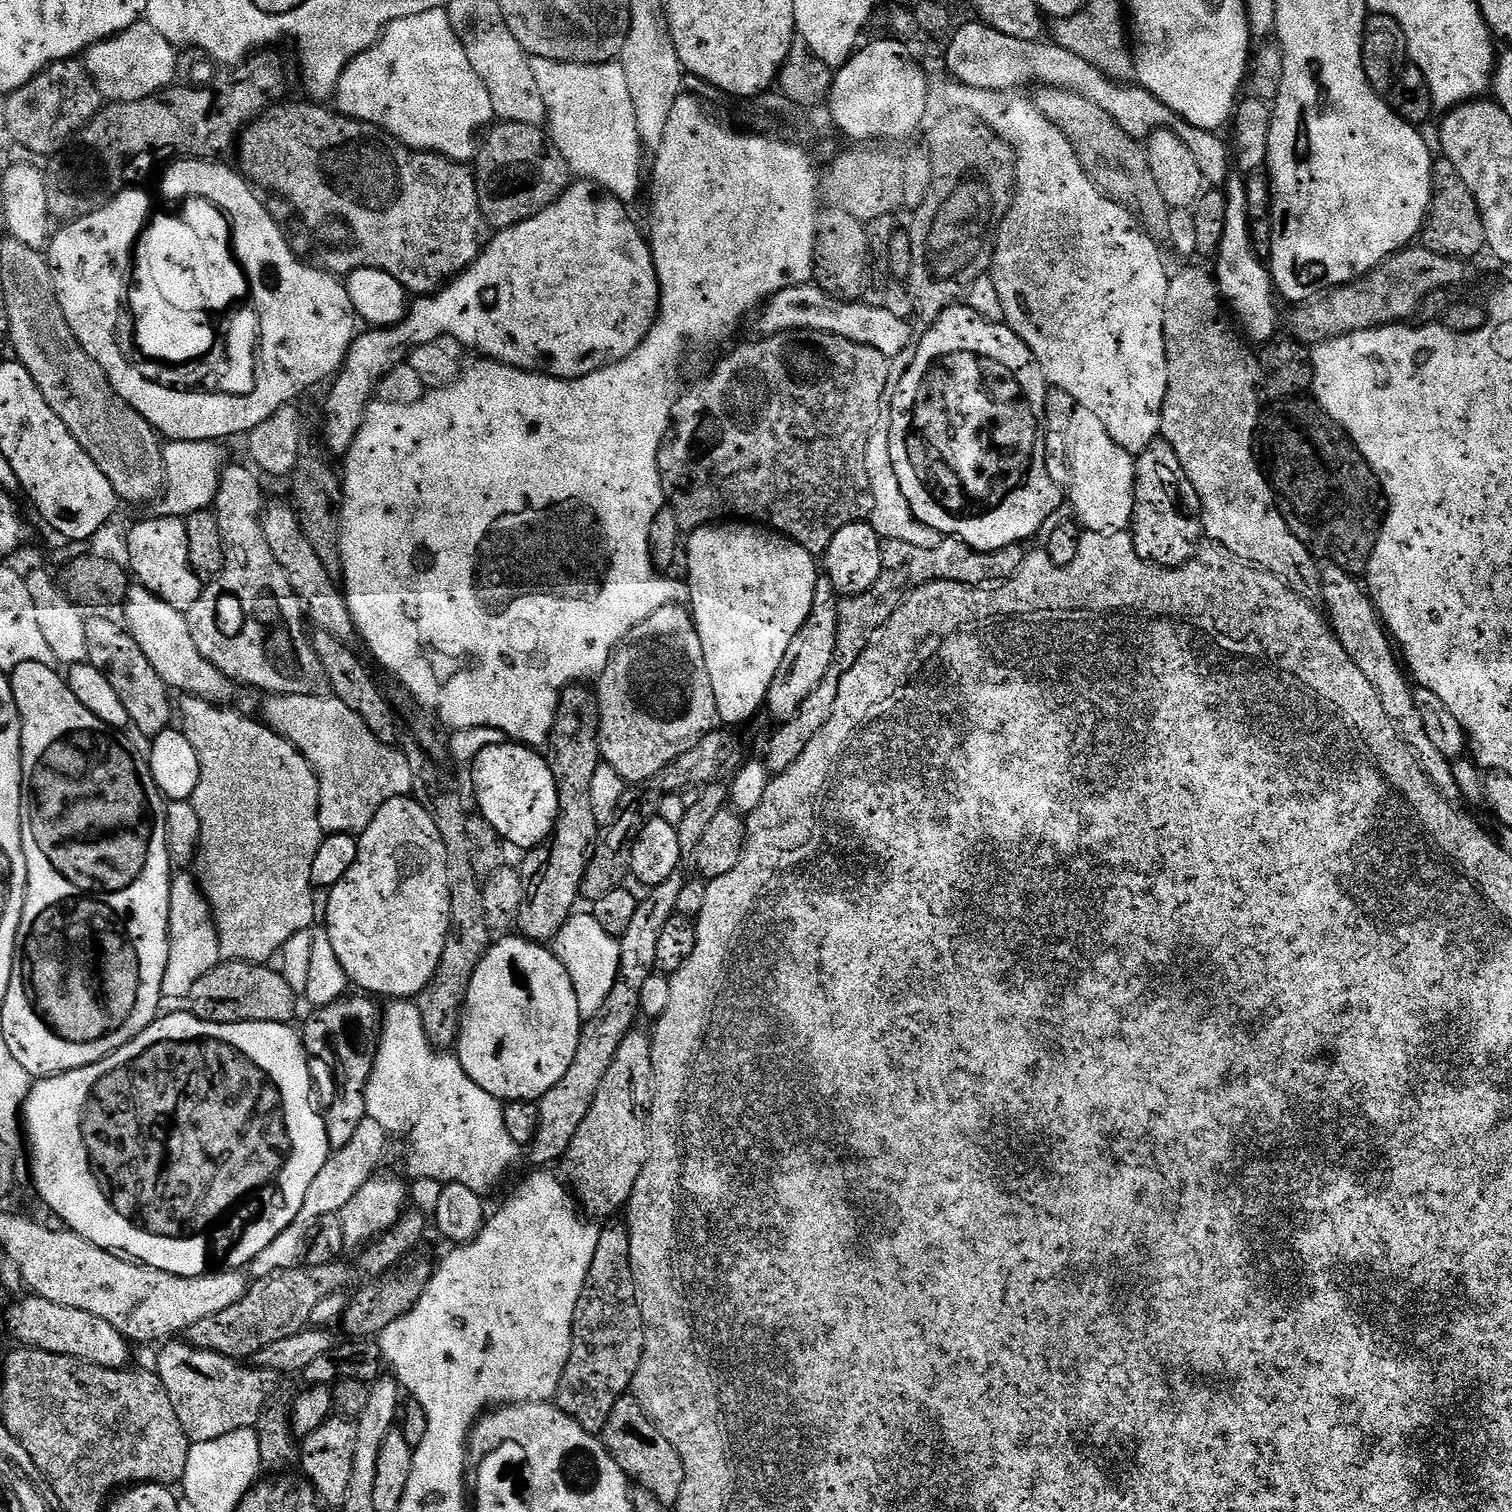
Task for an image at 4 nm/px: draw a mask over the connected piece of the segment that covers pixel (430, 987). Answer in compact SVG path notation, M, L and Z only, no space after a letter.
M412 746L406 752L412 775L412 796L432 815L442 834L442 842L448 851L448 879L452 886L452 909L446 946L438 962L434 978L420 991L415 1001L422 1014L422 1024L428 1040L437 1050L448 1050L460 1039L460 1016L464 1013L466 994L474 978L474 970L482 962L490 947L488 940L488 923L490 917L484 899L484 888L474 870L470 858L470 834L466 834L466 822L469 813L464 812L464 800L456 793L454 785L448 781L441 765L433 760L423 748Z

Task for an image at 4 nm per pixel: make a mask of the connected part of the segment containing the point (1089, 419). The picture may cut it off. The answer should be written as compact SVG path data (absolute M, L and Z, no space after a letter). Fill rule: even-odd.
M1049 387L1046 398L1047 427L1060 435L1064 452L1068 455L1068 468L1072 471L1072 489L1067 489L1066 500L1072 503L1075 519L1087 531L1098 534L1128 532L1136 505L1136 461L1110 438L1102 418L1086 410L1066 390Z

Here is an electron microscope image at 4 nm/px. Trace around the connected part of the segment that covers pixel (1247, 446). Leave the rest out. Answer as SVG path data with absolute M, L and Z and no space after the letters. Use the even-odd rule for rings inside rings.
M1184 268L1169 279L1164 307L1168 389L1166 402L1160 411L1160 436L1174 446L1174 454L1178 454L1182 470L1186 470L1186 478L1190 478L1198 494L1204 536L1211 543L1226 546L1230 554L1238 554L1238 558L1282 578L1304 599L1315 601L1320 595L1321 565L1311 550L1290 530L1258 459L1258 429L1262 415L1260 362L1257 353L1251 352L1253 349L1249 341L1234 324L1232 329L1231 323L1233 321L1226 311L1216 277L1209 269L1207 272L1204 268Z

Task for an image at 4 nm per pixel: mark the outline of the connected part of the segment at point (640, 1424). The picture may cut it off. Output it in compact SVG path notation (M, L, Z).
M623 1396L614 1410L610 1410L610 1422L606 1422L602 1439L604 1449L612 1455L614 1462L618 1462L629 1481L636 1483L637 1480L643 1491L654 1493L663 1504L675 1505L684 1485L684 1463L678 1450L666 1442L656 1423L644 1413L635 1396Z

